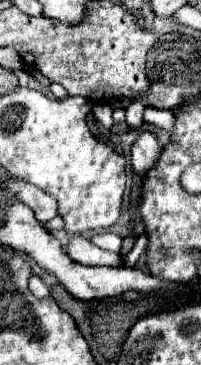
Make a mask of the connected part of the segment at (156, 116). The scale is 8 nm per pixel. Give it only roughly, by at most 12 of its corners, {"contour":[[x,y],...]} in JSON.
{"contour":[[146,108],[144,120],[174,136],[176,118],[168,110]]}

